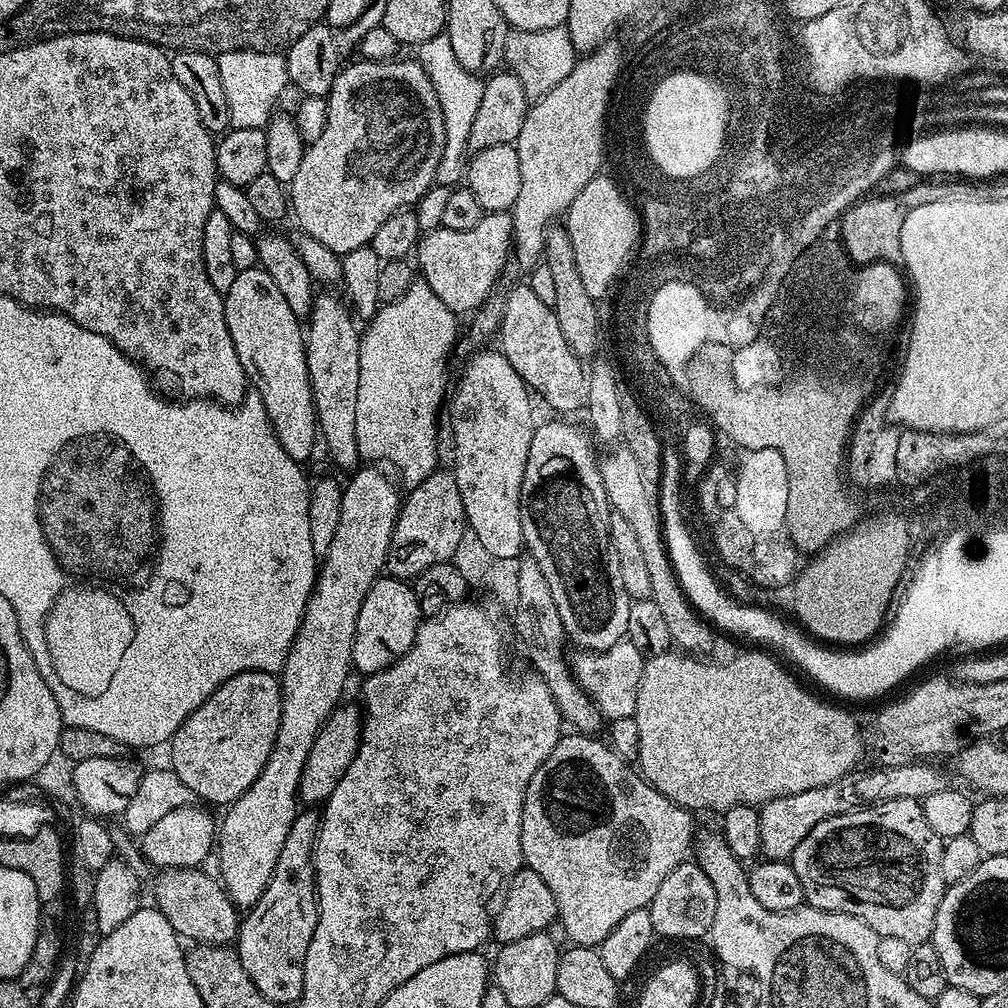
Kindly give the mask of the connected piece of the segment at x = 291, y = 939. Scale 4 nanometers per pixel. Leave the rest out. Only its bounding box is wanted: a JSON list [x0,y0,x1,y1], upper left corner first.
[234,811,319,1006]

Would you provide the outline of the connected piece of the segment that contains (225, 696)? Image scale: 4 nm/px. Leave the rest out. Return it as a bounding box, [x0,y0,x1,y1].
[170,672,282,805]

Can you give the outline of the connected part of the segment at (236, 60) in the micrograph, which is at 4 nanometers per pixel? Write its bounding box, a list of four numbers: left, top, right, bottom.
[217,49,288,129]

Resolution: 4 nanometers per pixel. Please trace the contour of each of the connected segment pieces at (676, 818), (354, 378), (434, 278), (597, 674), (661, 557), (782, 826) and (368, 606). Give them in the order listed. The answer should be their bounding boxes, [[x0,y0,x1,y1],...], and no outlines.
[[522,734,694,946],[304,295,362,474],[414,212,512,314],[570,638,646,722],[599,452,714,654],[759,762,950,860],[352,575,422,674]]

